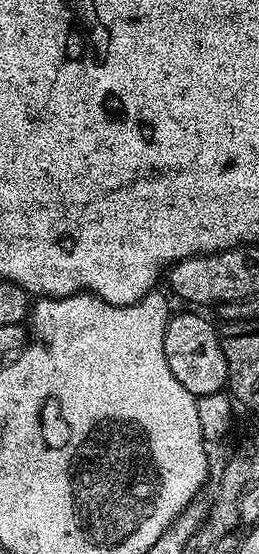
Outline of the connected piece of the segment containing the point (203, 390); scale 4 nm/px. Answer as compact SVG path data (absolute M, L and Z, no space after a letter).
M174 312L167 323L167 331L163 335L163 351L167 355L167 367L171 367L171 375L175 375L175 379L179 379L179 383L183 383L183 387L187 387L187 391L191 391L196 398L220 393L226 388L229 376L227 375L227 359L223 359L223 347L219 343L217 334L218 326L212 325L207 318L200 317L197 314L200 312L189 312L193 313Z

